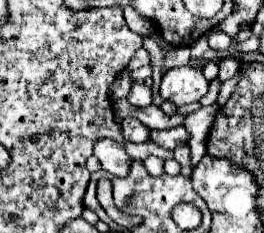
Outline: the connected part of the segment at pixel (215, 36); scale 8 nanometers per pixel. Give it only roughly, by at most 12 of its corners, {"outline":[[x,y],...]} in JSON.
{"outline":[[212,29],[210,49],[224,53],[232,39],[224,31]]}

